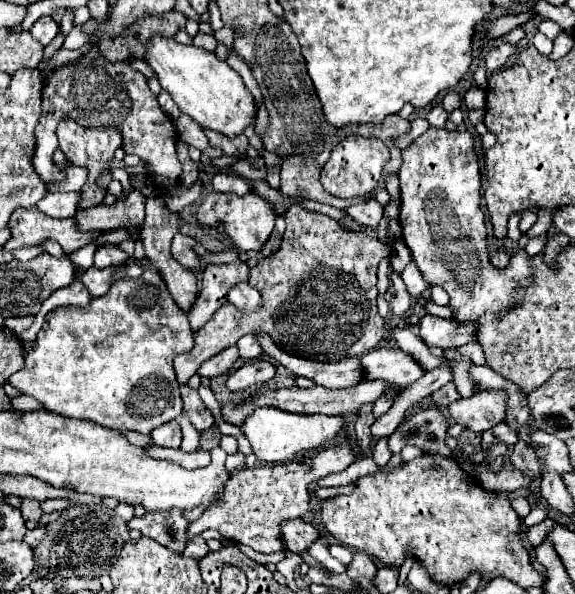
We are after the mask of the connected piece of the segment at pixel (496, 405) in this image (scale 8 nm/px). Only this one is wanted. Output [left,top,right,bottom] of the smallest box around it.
[448,391,506,433]

